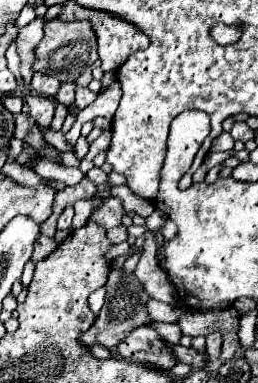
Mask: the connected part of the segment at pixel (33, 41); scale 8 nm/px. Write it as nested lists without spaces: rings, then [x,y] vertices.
[[[35,19],[27,27],[23,27],[19,31],[19,35],[17,35],[17,53],[21,57],[21,73],[23,73],[25,83],[29,83],[31,77],[33,77],[33,71],[31,71],[31,51],[43,39],[43,33],[45,33],[43,25],[45,25],[43,19]]]

